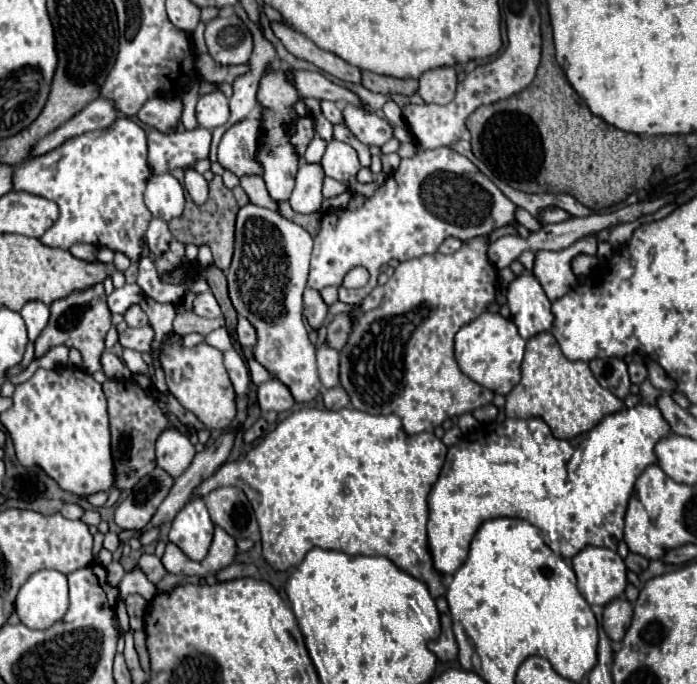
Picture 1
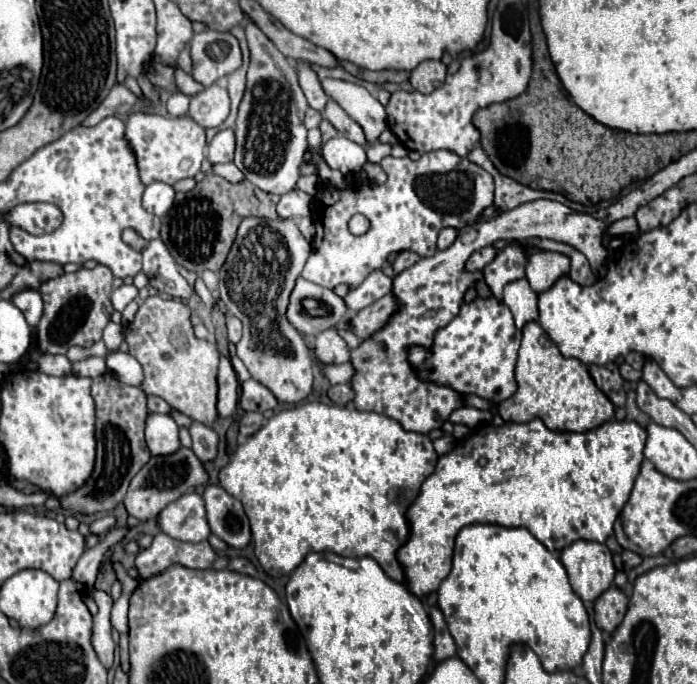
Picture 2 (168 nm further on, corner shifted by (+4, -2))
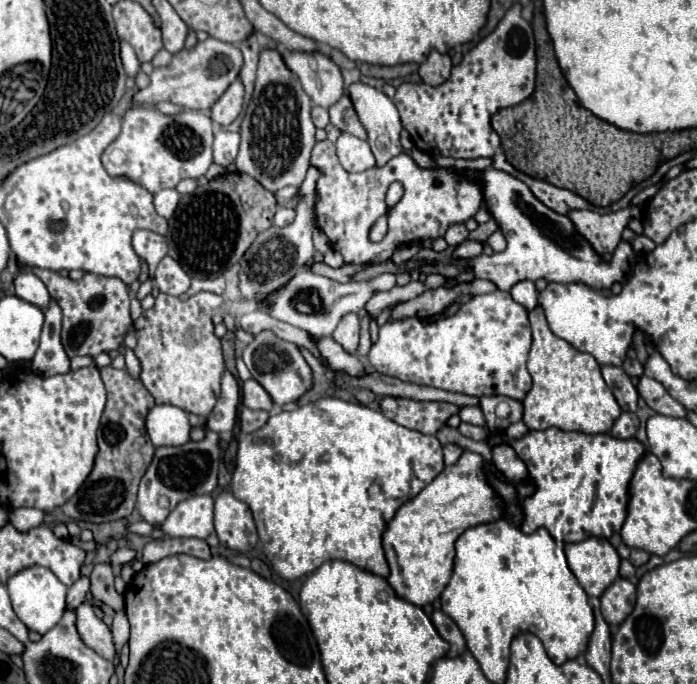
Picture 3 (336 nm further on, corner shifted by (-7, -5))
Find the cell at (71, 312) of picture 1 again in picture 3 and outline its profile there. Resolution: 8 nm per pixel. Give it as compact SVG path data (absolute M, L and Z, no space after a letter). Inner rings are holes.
M20 268L34 272L48 288L50 296L58 300L62 308L62 344L70 358L74 356L98 356L102 352L114 352L120 348L128 328L130 318L130 294L128 286L118 278L104 278L96 274L84 274L80 280L70 280L58 272L48 272L40 268Z

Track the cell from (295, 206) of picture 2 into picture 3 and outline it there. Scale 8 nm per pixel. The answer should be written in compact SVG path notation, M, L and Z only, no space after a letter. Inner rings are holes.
M278 208L276 216L274 216L274 226L280 226L280 228L286 226L286 224L290 224L294 220L294 216L296 216L294 210L290 210L290 208Z

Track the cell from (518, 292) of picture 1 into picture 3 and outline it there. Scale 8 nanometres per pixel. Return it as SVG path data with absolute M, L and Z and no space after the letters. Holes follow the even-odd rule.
M522 280L522 282L514 284L512 290L510 290L510 294L526 310L532 310L538 304L538 292L536 292L536 286L534 286L532 280Z

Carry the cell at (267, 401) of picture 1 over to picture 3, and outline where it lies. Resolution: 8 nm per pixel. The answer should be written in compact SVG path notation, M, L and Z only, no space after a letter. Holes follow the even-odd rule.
M256 380L242 382L242 404L252 410L272 410L274 408L268 392Z

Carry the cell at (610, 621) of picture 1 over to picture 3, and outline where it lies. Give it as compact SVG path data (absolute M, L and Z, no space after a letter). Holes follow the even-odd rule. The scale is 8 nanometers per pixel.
M618 576L600 596L600 608L602 608L602 616L604 620L608 620L608 624L620 624L634 608L636 602L636 586Z

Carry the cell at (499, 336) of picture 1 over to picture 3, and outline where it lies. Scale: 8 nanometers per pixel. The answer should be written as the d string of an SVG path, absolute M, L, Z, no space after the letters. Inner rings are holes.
M496 290L472 296L456 314L432 322L416 316L388 320L378 330L378 340L370 348L368 362L380 374L410 384L478 398L486 394L502 394L514 400L524 400L532 386L532 378L526 370L530 344L532 334L528 328L526 308L516 304L510 292Z

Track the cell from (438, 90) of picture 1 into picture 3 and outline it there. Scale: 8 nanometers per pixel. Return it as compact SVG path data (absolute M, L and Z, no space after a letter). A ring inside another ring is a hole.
M432 50L432 52L428 54L428 58L420 64L418 74L420 74L420 78L422 78L426 84L438 86L438 84L442 84L444 80L448 80L450 70L452 70L452 60L450 60L450 56Z

